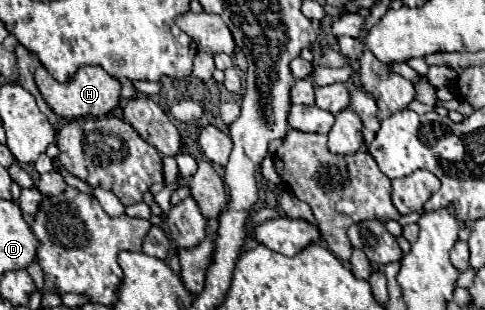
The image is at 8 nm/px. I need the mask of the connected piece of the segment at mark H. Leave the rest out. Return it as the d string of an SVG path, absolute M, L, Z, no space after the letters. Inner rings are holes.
M43 66L37 68L35 72L35 82L37 88L43 96L43 100L47 102L47 106L61 118L79 118L79 116L103 116L107 112L111 112L117 104L119 104L119 90L121 84L119 80L115 80L113 76L109 76L101 66L83 66L75 72L75 76L61 84L57 82Z

